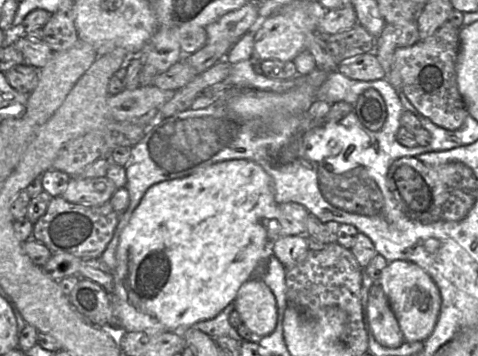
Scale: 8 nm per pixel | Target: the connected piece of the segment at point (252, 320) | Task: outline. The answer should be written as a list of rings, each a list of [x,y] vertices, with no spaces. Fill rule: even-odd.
[[[252,277],[239,289],[234,301],[242,323],[261,337],[270,335],[278,321],[278,307],[272,290],[259,277]]]

